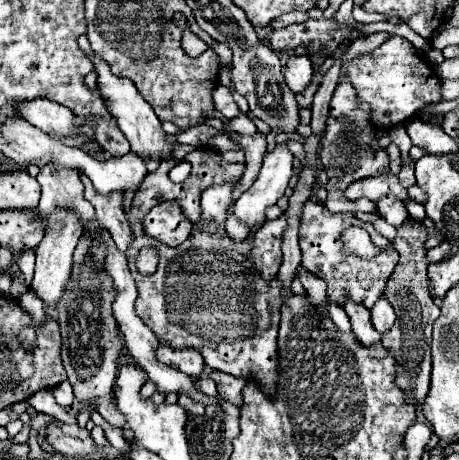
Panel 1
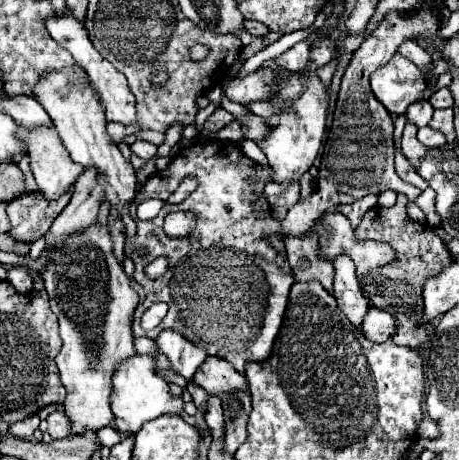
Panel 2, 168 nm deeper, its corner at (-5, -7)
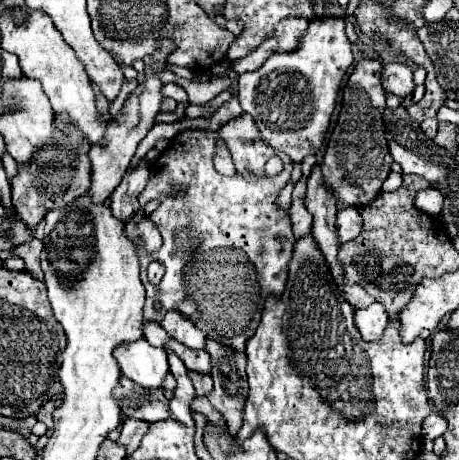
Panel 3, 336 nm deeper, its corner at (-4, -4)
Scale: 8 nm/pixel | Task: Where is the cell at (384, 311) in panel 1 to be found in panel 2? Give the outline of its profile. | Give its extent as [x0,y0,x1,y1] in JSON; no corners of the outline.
[363,307,395,343]

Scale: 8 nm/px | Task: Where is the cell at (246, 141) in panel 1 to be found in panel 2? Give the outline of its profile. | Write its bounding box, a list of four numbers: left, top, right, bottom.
[237,115,269,143]

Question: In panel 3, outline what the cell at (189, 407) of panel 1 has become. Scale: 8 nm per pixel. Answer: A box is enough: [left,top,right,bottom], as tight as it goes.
[190,372,212,396]

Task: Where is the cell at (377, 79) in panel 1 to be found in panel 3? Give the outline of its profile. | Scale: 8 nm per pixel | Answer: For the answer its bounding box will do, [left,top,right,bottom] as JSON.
[382,64,414,96]

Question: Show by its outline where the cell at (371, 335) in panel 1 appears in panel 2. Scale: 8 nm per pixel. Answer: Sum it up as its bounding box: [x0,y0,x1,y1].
[333,255,369,329]

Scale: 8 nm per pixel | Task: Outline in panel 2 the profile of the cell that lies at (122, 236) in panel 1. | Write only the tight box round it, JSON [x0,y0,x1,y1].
[33,65,137,215]

